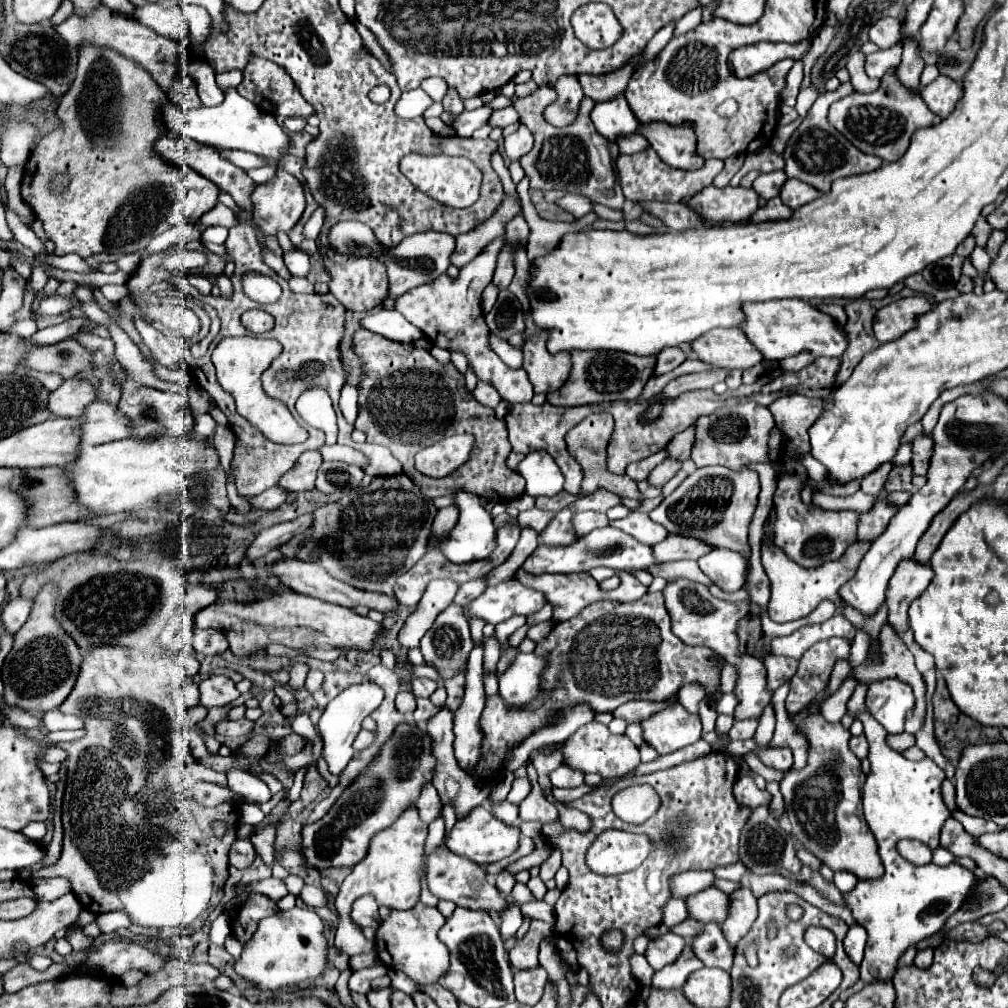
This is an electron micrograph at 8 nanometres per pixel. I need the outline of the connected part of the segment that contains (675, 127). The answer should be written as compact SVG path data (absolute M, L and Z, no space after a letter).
M689 122L639 124L637 134L641 134L651 144L651 148L659 154L659 158L673 168L695 170L701 168L705 162L705 158L697 154L697 136Z

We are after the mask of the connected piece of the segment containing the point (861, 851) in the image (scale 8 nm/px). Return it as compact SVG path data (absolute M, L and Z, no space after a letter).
M821 714L809 716L799 724L805 732L805 738L809 740L809 762L803 770L789 770L785 778L781 780L781 794L785 798L785 812L791 824L789 834L795 840L797 848L805 848L811 854L815 854L825 866L829 866L833 872L851 872L859 880L877 880L883 876L883 862L879 858L877 840L873 832L869 832L869 826L865 824L863 812L861 812L861 784L865 782L865 774L861 772L861 762L853 752L849 750L847 742L851 738L849 730L845 730L841 724L829 724Z

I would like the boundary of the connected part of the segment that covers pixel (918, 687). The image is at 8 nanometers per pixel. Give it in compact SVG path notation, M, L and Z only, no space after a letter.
M887 622L881 626L877 644L881 644L881 646L877 646L879 650L867 654L867 660L863 660L859 666L855 666L855 670L853 670L851 676L859 684L869 684L869 682L875 682L875 680L881 680L881 678L891 678L891 676L895 676L895 678L911 684L913 694L915 694L915 714L919 718L923 718L923 714L925 714L925 682L923 682L923 676L919 674L919 670L915 668L913 654L909 652L909 648L903 644L903 640L895 634L895 630L891 628L891 624L887 624Z

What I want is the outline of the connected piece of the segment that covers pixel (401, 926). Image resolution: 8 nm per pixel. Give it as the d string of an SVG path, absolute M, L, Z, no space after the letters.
M417 902L409 910L391 910L391 914L381 922L375 940L377 960L389 968L397 968L411 976L419 986L437 984L441 976L449 970L449 948L439 940L439 930L445 924L445 916L423 902Z

